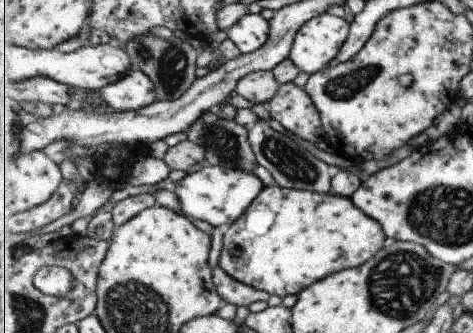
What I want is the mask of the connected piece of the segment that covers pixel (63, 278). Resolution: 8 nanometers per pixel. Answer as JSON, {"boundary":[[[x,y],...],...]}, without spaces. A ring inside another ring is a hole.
{"boundary":[[[42,267],[34,277],[34,284],[44,294],[61,297],[67,295],[77,284],[73,272],[66,267]]]}

